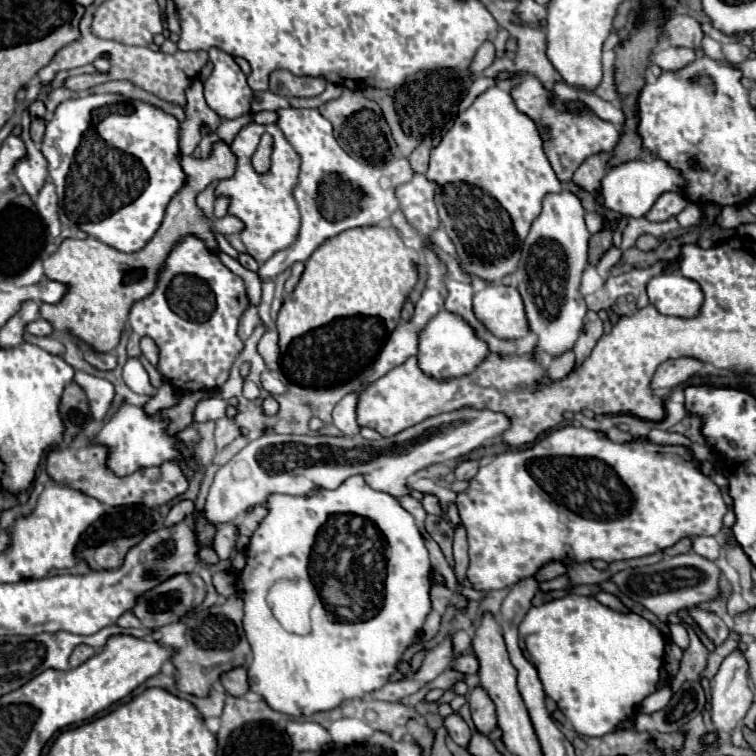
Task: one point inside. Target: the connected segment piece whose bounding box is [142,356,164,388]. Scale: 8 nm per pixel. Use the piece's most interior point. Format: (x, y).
(156, 378)

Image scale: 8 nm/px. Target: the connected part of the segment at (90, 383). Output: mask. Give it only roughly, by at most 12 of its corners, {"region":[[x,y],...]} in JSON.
{"region":[[76,372],[86,392],[92,418],[108,412],[114,386],[108,380]]}

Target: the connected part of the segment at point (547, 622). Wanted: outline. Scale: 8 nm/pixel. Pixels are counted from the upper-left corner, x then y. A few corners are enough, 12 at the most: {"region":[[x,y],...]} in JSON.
{"region":[[578,594],[519,645],[582,736],[656,692],[660,630]]}

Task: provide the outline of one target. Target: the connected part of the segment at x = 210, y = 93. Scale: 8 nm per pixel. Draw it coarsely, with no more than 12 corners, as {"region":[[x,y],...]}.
{"region":[[210,50],[204,98],[220,118],[250,110],[252,88],[234,58]]}

